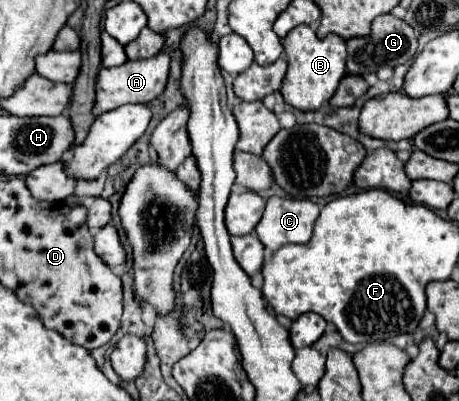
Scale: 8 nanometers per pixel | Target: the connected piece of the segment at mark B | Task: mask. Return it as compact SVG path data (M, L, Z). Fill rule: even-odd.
M298 27L296 31L292 31L292 35L288 35L288 39L284 39L284 49L288 53L288 71L280 87L284 101L302 111L318 111L332 99L340 85L340 79L346 75L346 41L334 33L326 35L324 39L318 39L312 27Z

